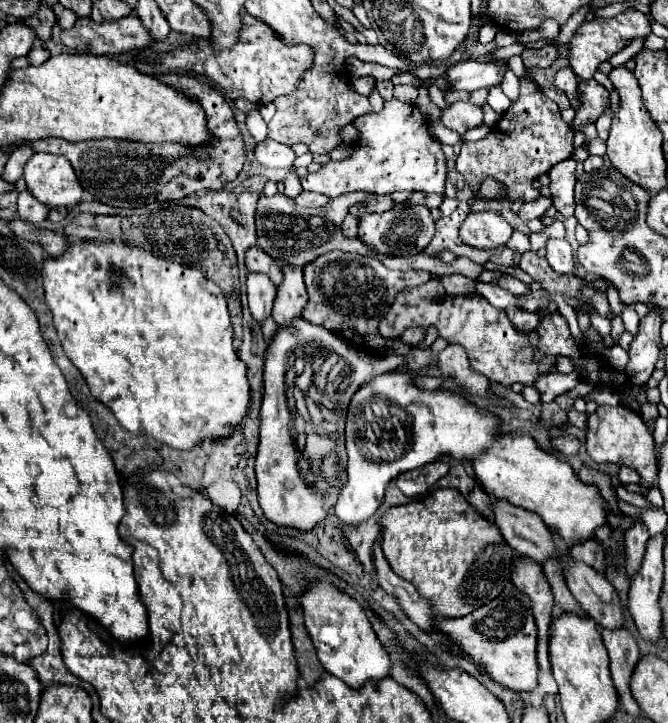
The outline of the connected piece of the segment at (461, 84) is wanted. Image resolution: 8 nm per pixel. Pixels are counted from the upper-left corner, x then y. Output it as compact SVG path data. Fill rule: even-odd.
M462 61L452 65L446 71L446 79L454 91L476 91L490 89L502 83L506 61L494 63L478 63L478 61Z

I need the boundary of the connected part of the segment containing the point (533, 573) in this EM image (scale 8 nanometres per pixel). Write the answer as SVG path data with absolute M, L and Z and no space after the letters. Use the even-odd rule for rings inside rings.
M520 557L512 581L520 591L524 591L532 601L534 619L538 625L538 665L542 671L552 673L548 661L548 637L550 637L550 621L552 621L552 605L554 595L542 571L542 565L530 557Z

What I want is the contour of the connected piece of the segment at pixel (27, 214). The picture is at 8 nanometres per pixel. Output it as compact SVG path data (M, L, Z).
M22 191L18 195L18 215L22 221L40 225L48 215L48 207L44 207L36 197L32 197L30 191Z

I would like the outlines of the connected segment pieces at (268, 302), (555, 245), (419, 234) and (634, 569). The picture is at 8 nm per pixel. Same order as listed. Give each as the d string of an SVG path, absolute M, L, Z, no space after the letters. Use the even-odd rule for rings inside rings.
M248 275L248 303L252 317L262 323L266 317L272 315L272 305L276 299L276 287L266 275Z
M550 239L546 243L546 261L560 275L574 275L574 251L566 239Z
M396 203L390 211L364 215L358 223L358 237L366 245L366 249L376 251L380 255L416 255L422 253L434 235L434 219L430 209L424 205L412 203Z
M636 521L632 525L632 529L626 531L626 537L624 537L624 555L626 555L626 573L628 573L630 579L640 571L648 539L650 539L650 535L648 535L644 523L640 523L640 521Z

